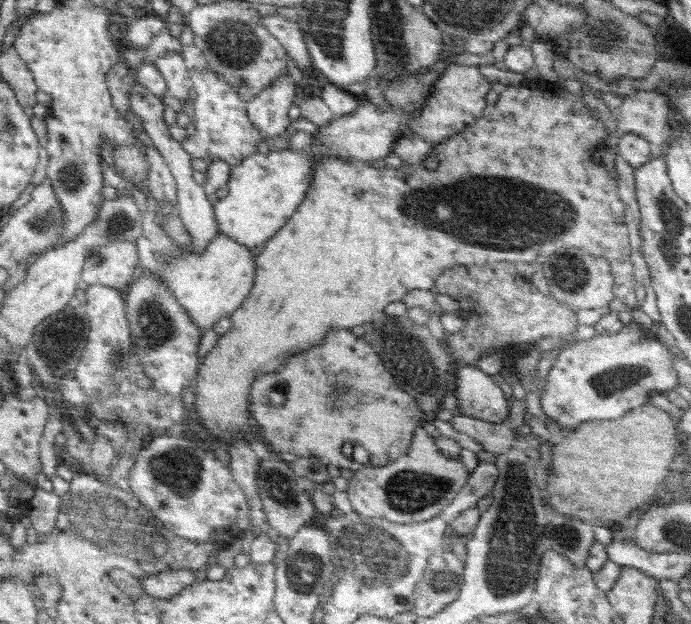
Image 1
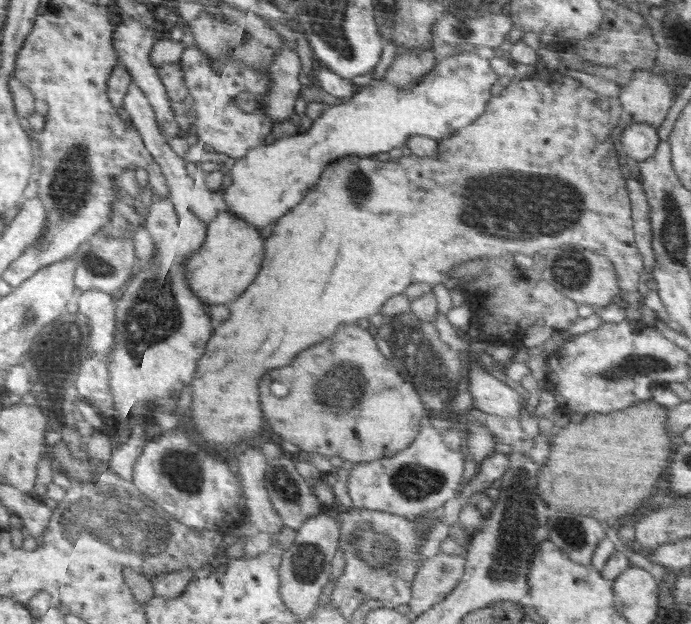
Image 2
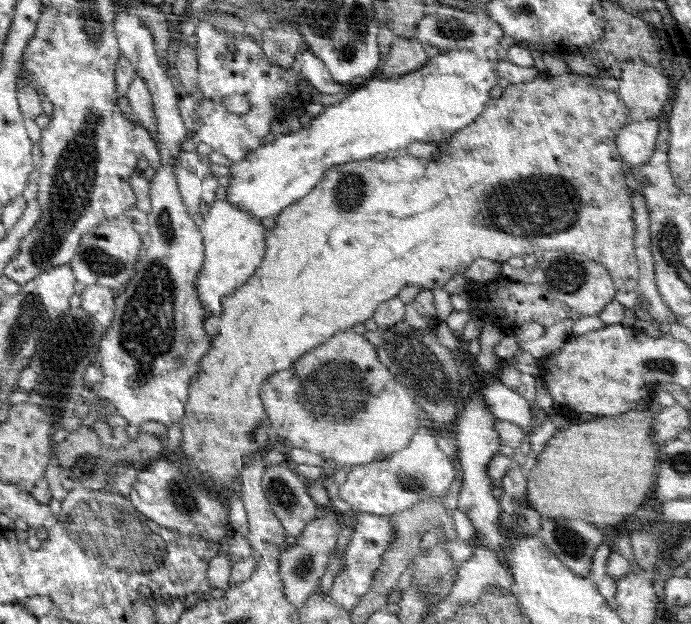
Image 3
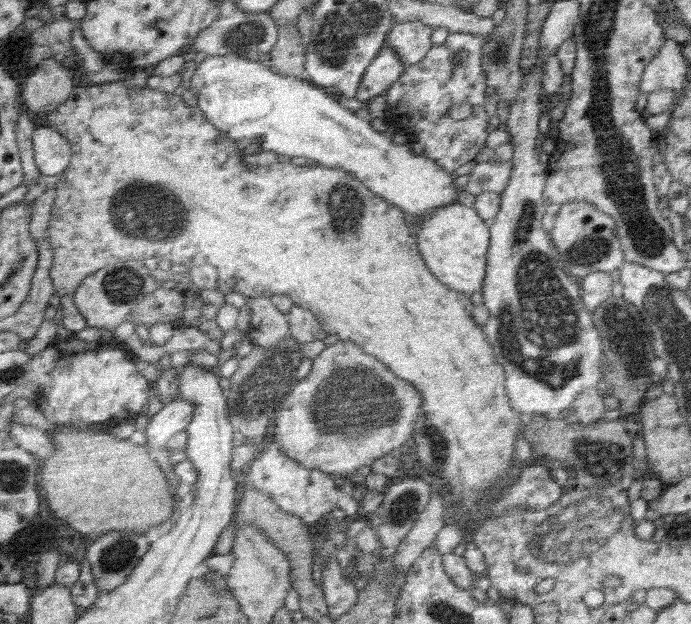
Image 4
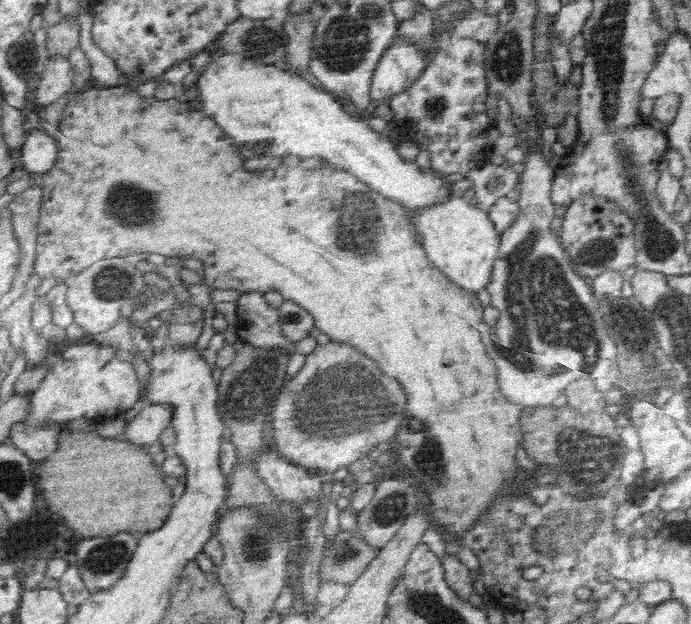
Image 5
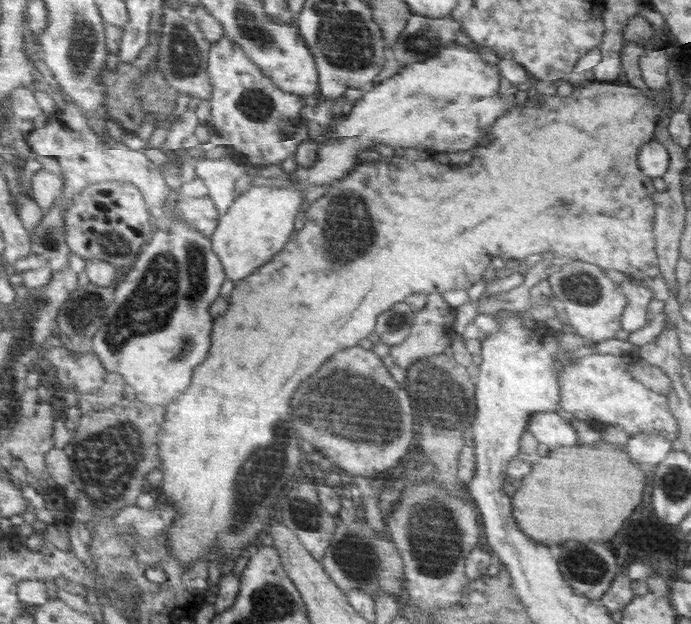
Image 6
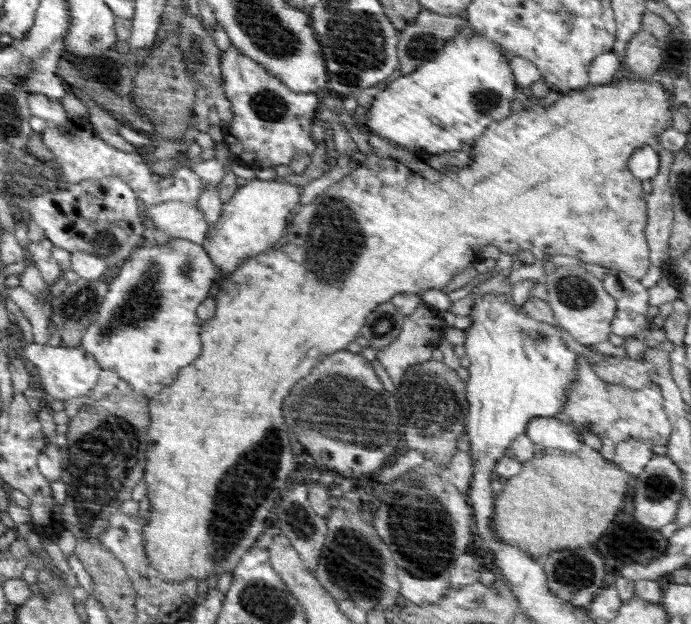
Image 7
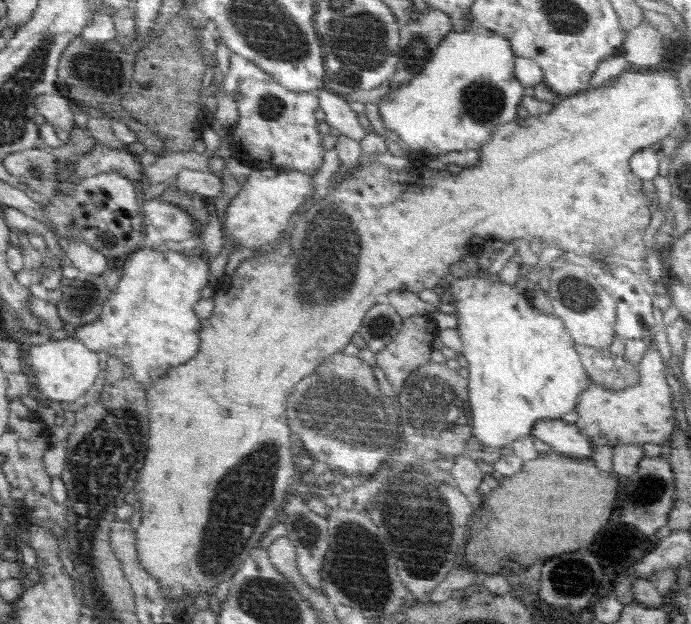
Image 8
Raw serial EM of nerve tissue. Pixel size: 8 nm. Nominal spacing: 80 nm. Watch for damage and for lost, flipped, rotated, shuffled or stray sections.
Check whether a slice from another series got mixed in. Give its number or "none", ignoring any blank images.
none

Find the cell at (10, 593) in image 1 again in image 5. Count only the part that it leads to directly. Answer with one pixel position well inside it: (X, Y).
(667, 623)

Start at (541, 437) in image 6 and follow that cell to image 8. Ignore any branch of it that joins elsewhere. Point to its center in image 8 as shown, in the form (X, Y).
(567, 439)

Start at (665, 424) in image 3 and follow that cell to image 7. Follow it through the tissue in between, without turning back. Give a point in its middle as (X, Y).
(631, 456)

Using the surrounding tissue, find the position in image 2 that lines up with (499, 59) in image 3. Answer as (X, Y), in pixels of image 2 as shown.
(503, 58)

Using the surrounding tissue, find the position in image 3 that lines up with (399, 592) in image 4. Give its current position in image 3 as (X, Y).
(290, 584)

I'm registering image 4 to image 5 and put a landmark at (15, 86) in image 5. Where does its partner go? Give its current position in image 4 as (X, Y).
(6, 82)

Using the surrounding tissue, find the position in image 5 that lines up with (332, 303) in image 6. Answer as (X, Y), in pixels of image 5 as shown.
(359, 301)

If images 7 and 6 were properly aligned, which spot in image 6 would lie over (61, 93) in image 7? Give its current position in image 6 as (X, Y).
(51, 95)

